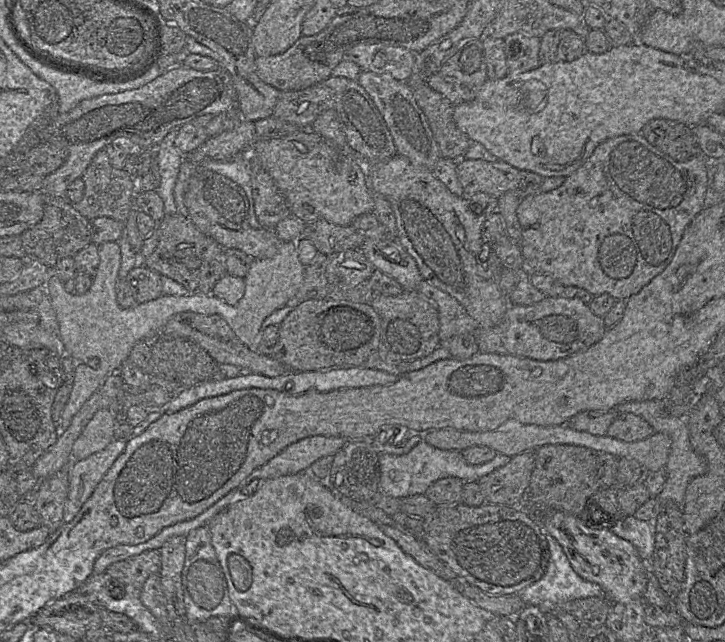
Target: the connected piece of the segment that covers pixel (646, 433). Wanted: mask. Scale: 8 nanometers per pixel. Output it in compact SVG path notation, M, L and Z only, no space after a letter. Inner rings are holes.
M630 412L618 413L606 435L625 442L644 440L654 433L653 427L642 417Z

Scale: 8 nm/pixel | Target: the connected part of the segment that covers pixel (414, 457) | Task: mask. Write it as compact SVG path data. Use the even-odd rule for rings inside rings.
M422 440L407 454L394 455L381 453L379 490L393 498L404 498L413 495L425 494L428 487L435 481L445 477L456 477L463 482L478 480L504 466L511 457L497 453L495 457L483 464L469 464L458 450L442 450Z

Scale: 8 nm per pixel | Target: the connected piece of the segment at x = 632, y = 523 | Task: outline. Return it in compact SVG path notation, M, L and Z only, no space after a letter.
M633 515L623 516L610 530L619 538L630 542L640 558L649 562L655 550L656 519L639 520Z

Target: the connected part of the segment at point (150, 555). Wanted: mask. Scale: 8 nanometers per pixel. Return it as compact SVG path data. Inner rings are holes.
M152 549L111 564L105 573L118 581L111 585L131 585L141 590L146 579L152 574L159 574L160 570L160 549Z

